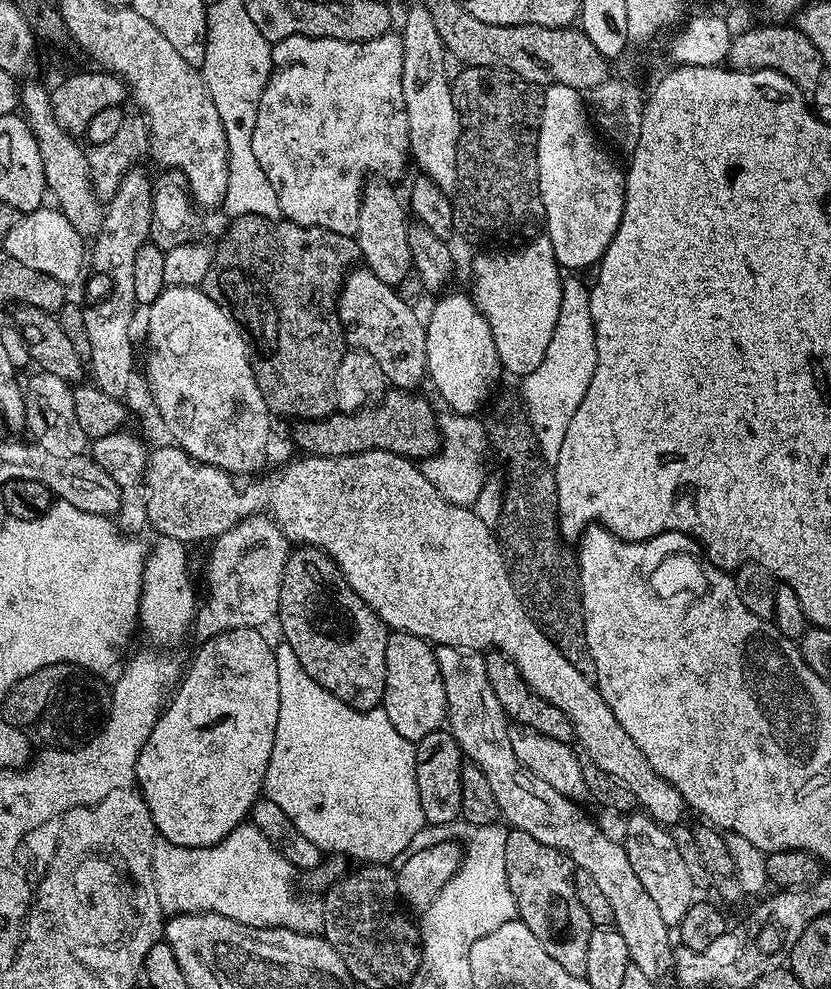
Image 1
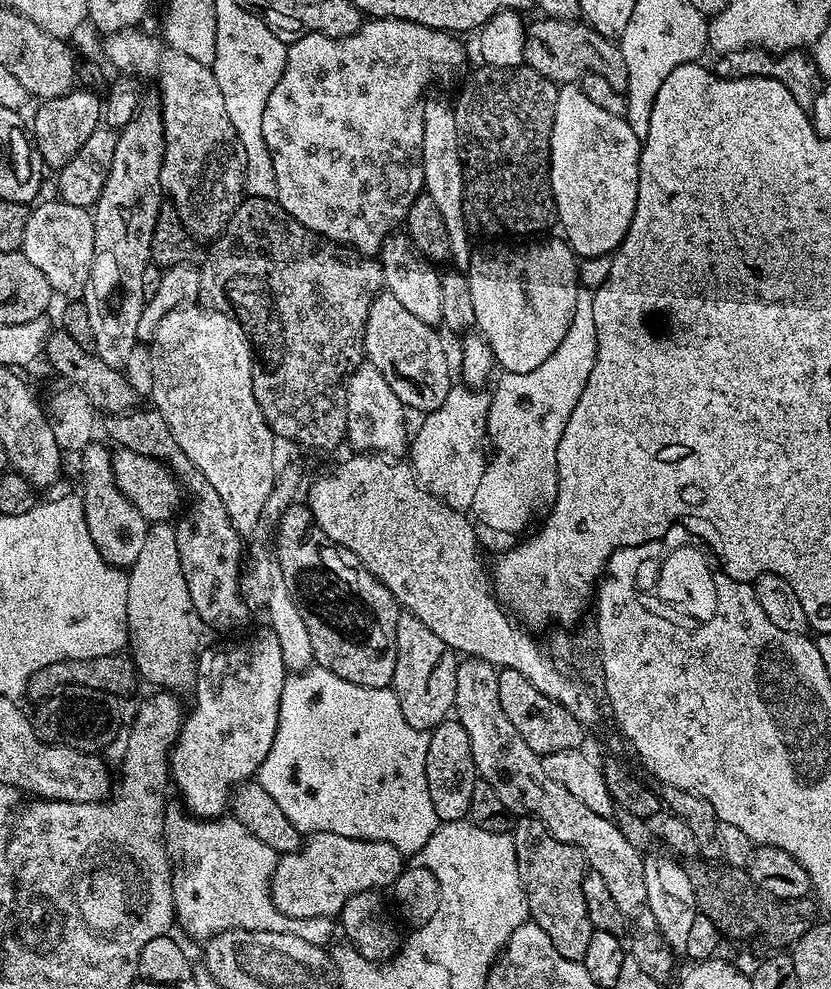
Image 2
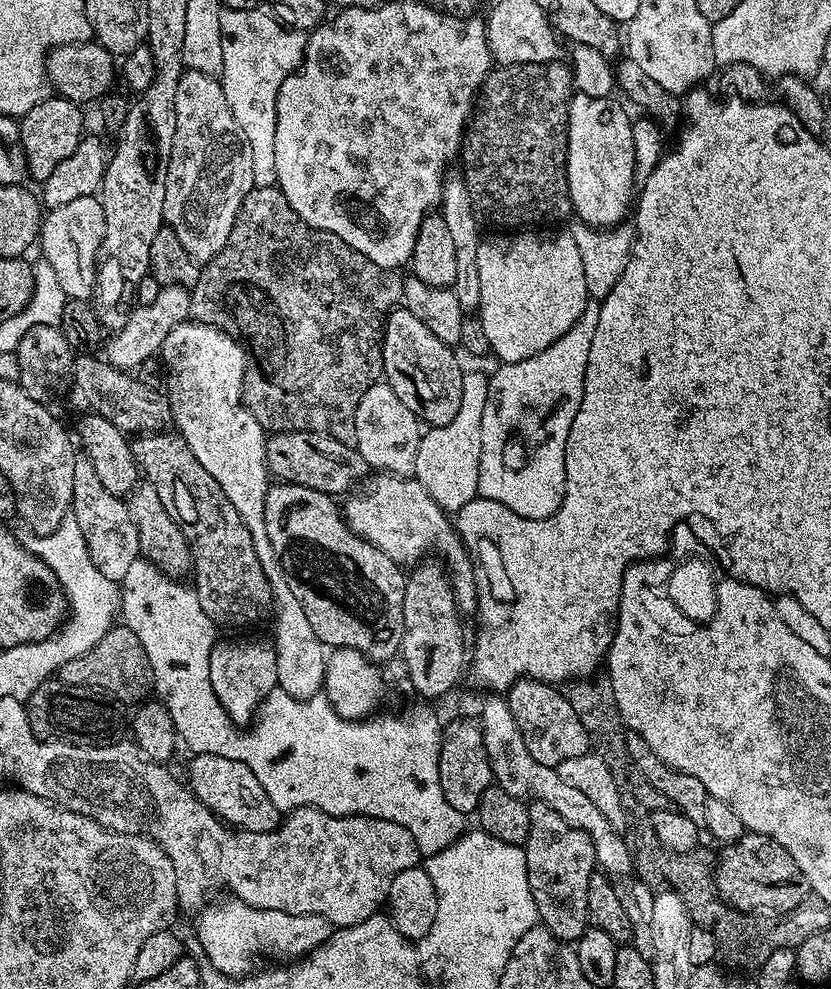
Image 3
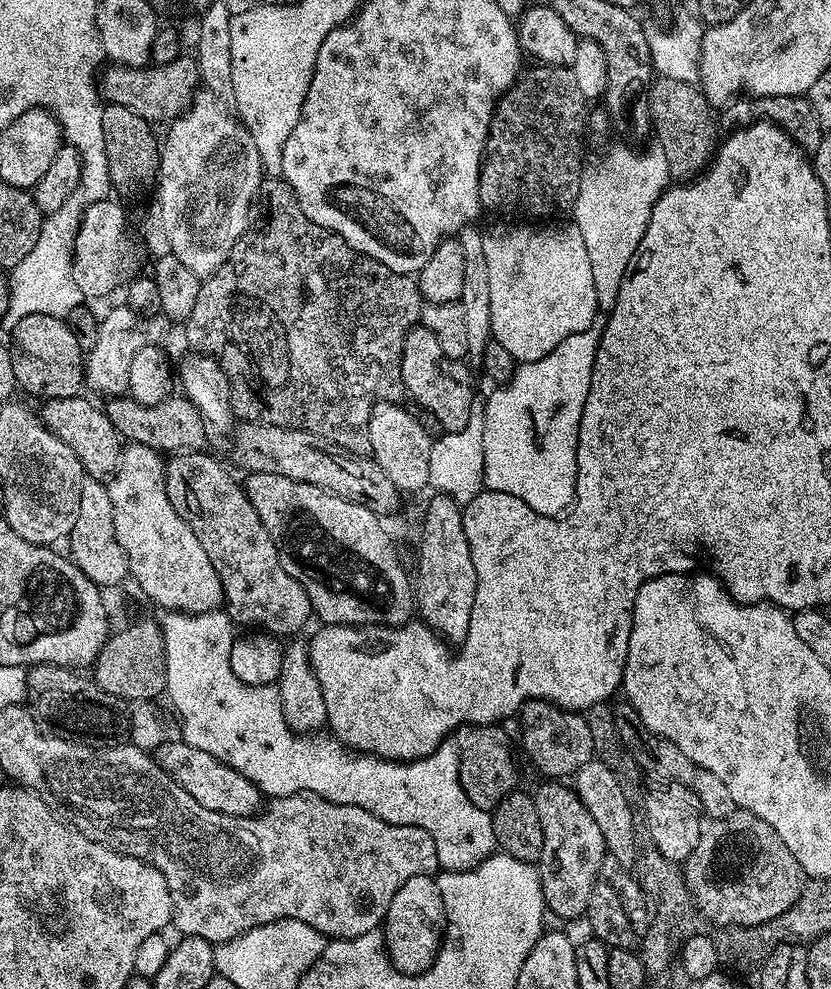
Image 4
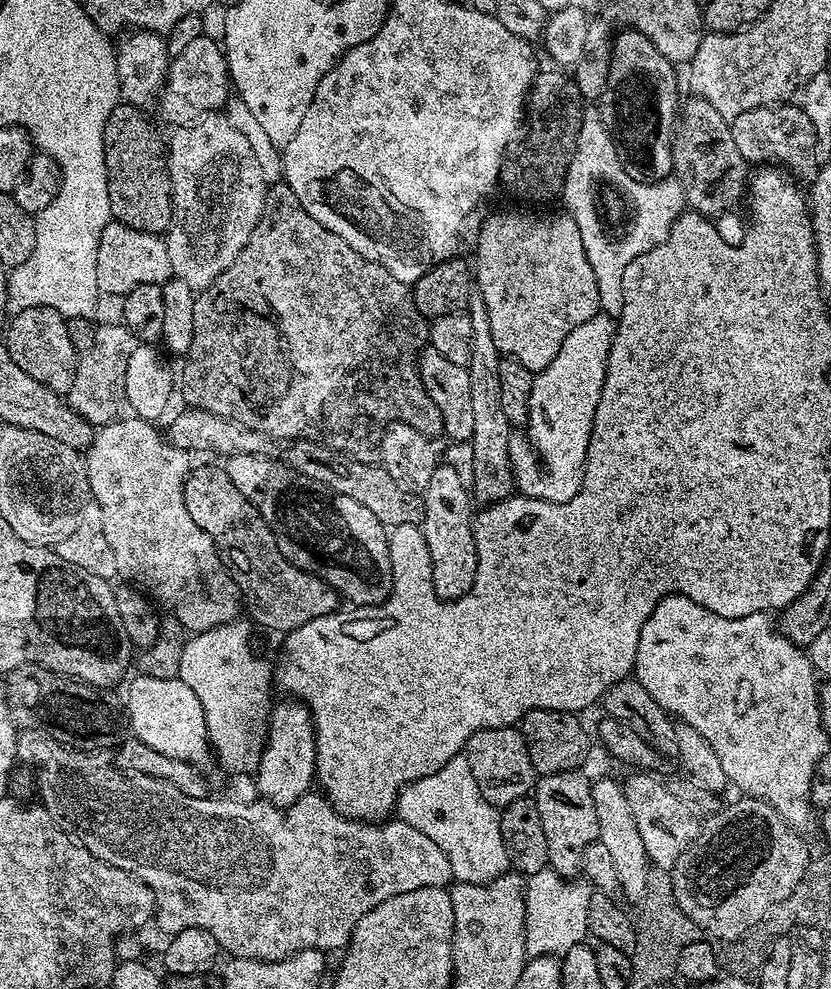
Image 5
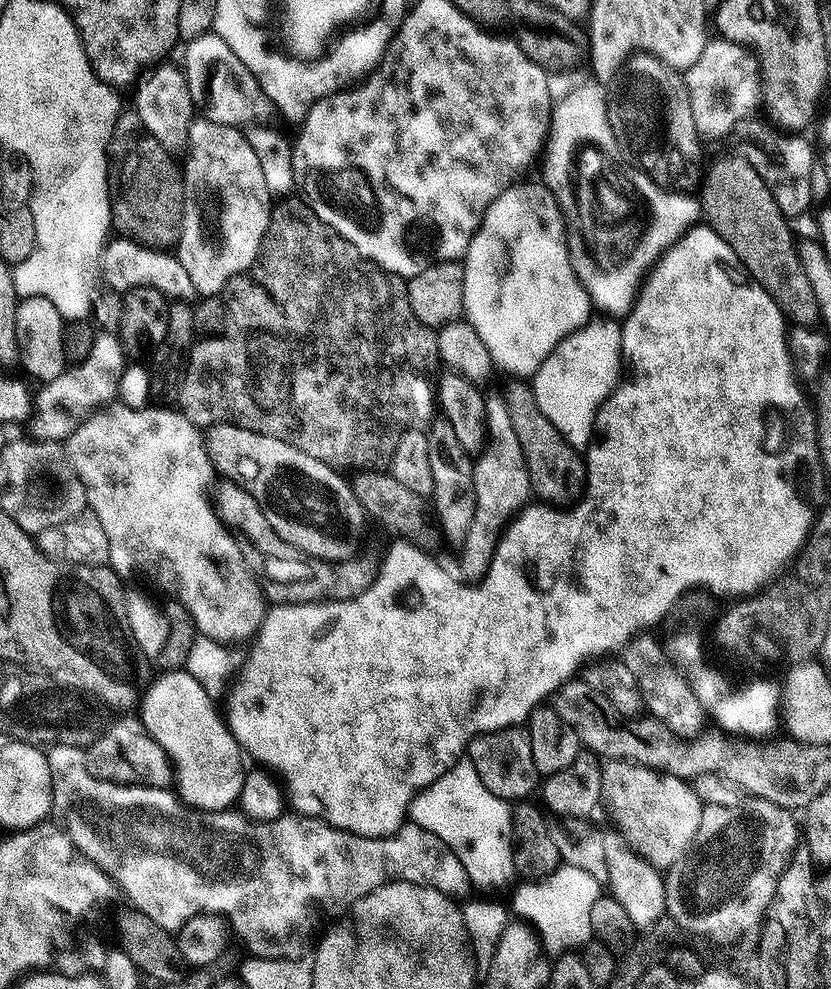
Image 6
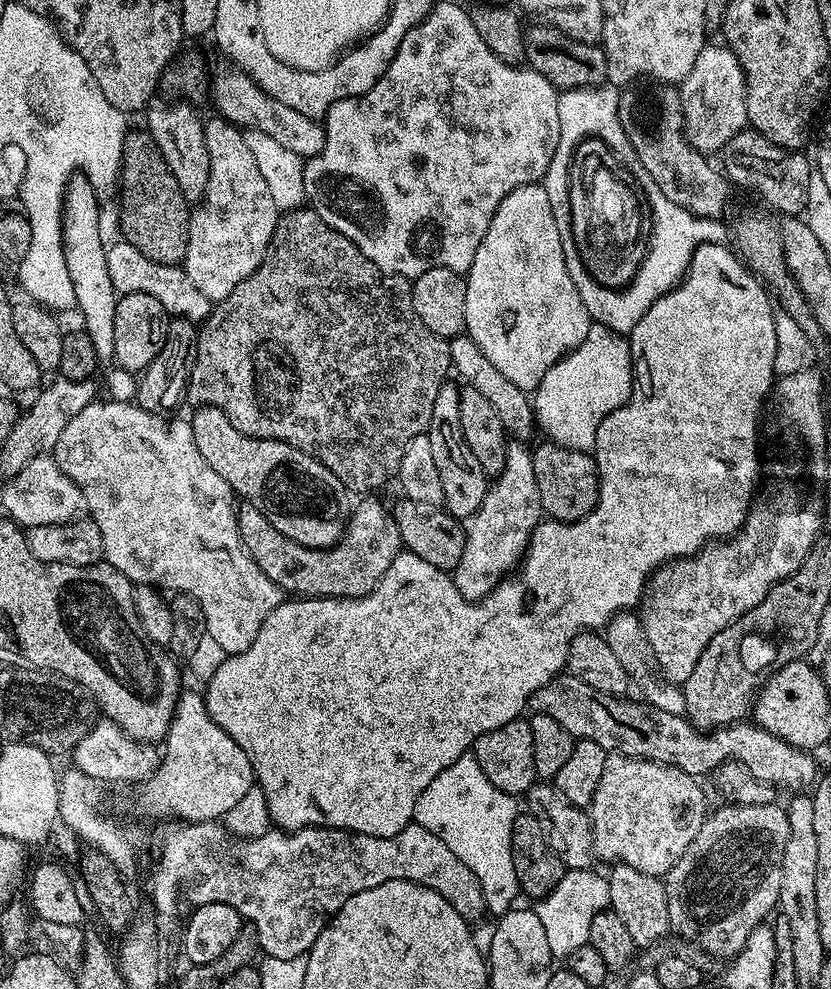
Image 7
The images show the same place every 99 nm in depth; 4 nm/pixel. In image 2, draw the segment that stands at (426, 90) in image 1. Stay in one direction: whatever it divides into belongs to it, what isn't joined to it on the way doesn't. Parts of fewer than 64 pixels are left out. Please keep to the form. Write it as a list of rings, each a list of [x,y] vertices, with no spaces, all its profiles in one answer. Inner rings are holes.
[[[429,99],[424,106],[424,134],[422,136],[422,170],[424,192],[434,198],[434,206],[446,222],[446,234],[450,234],[450,260],[457,269],[467,269],[472,261],[474,245],[471,244],[468,223],[464,217],[464,163],[460,157],[460,139],[456,129],[456,113],[444,100]]]

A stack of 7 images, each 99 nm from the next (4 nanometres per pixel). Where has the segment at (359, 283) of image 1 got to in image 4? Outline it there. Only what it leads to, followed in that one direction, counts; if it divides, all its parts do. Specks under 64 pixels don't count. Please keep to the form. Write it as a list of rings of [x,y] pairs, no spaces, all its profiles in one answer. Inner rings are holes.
[[[423,326],[414,327],[406,334],[400,362],[404,391],[409,397],[413,396],[441,424],[444,432],[462,430],[462,426],[470,422],[474,397],[472,376],[467,366],[467,363],[446,358],[442,346],[438,346],[438,338],[434,338],[434,334],[430,334],[430,330]]]

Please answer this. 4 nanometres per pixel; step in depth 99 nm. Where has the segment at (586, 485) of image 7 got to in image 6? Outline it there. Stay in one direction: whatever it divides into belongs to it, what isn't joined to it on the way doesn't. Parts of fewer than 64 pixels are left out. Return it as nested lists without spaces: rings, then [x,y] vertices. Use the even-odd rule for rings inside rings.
[[[516,378],[511,381],[506,401],[510,418],[514,422],[514,434],[522,446],[522,458],[526,458],[526,470],[530,478],[532,496],[537,501],[553,506],[568,506],[581,499],[586,483],[586,464],[581,453],[572,449],[554,429],[552,423],[540,412],[532,393],[531,383]]]

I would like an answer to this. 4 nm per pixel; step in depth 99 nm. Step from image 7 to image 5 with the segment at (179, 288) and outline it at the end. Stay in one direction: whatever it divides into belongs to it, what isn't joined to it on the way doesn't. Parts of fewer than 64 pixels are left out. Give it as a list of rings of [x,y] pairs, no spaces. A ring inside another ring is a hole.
[[[117,222],[102,230],[96,254],[96,287],[108,296],[122,298],[138,284],[159,284],[172,276],[168,245],[159,235],[139,232]]]

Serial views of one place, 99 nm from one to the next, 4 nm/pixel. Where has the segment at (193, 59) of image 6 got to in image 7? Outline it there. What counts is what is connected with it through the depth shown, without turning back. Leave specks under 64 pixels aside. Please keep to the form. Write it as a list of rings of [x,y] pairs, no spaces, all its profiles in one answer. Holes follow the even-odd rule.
[[[235,66],[227,67],[218,69],[210,76],[212,100],[220,111],[217,113],[223,119],[229,120],[241,130],[253,128],[261,131],[301,158],[311,158],[319,154],[324,145],[324,126],[319,119],[301,114],[300,111],[278,102],[278,98],[266,94],[245,72]]]

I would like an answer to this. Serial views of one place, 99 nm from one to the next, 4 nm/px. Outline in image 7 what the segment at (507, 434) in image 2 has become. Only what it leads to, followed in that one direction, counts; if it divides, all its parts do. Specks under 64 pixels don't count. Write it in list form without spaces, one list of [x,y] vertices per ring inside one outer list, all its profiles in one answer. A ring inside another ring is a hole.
[[[593,323],[586,338],[574,351],[568,353],[546,372],[540,385],[535,388],[531,397],[532,406],[536,409],[537,425],[545,432],[547,439],[553,444],[561,444],[573,452],[591,453],[596,447],[598,426],[602,426],[602,418],[614,410],[618,410],[630,398],[634,369],[632,367],[632,350],[629,341],[621,333],[611,332],[604,324]]]

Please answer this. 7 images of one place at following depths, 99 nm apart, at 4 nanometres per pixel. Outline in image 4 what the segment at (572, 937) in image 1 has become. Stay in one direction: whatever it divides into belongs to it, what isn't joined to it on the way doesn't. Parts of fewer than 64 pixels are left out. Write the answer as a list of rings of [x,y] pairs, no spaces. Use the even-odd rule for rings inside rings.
[[[544,782],[534,799],[538,806],[538,822],[542,822],[542,854],[538,861],[544,907],[564,920],[576,920],[585,915],[590,902],[590,890],[598,883],[606,849],[598,822],[590,818],[586,806],[576,795],[575,787],[564,782]]]

